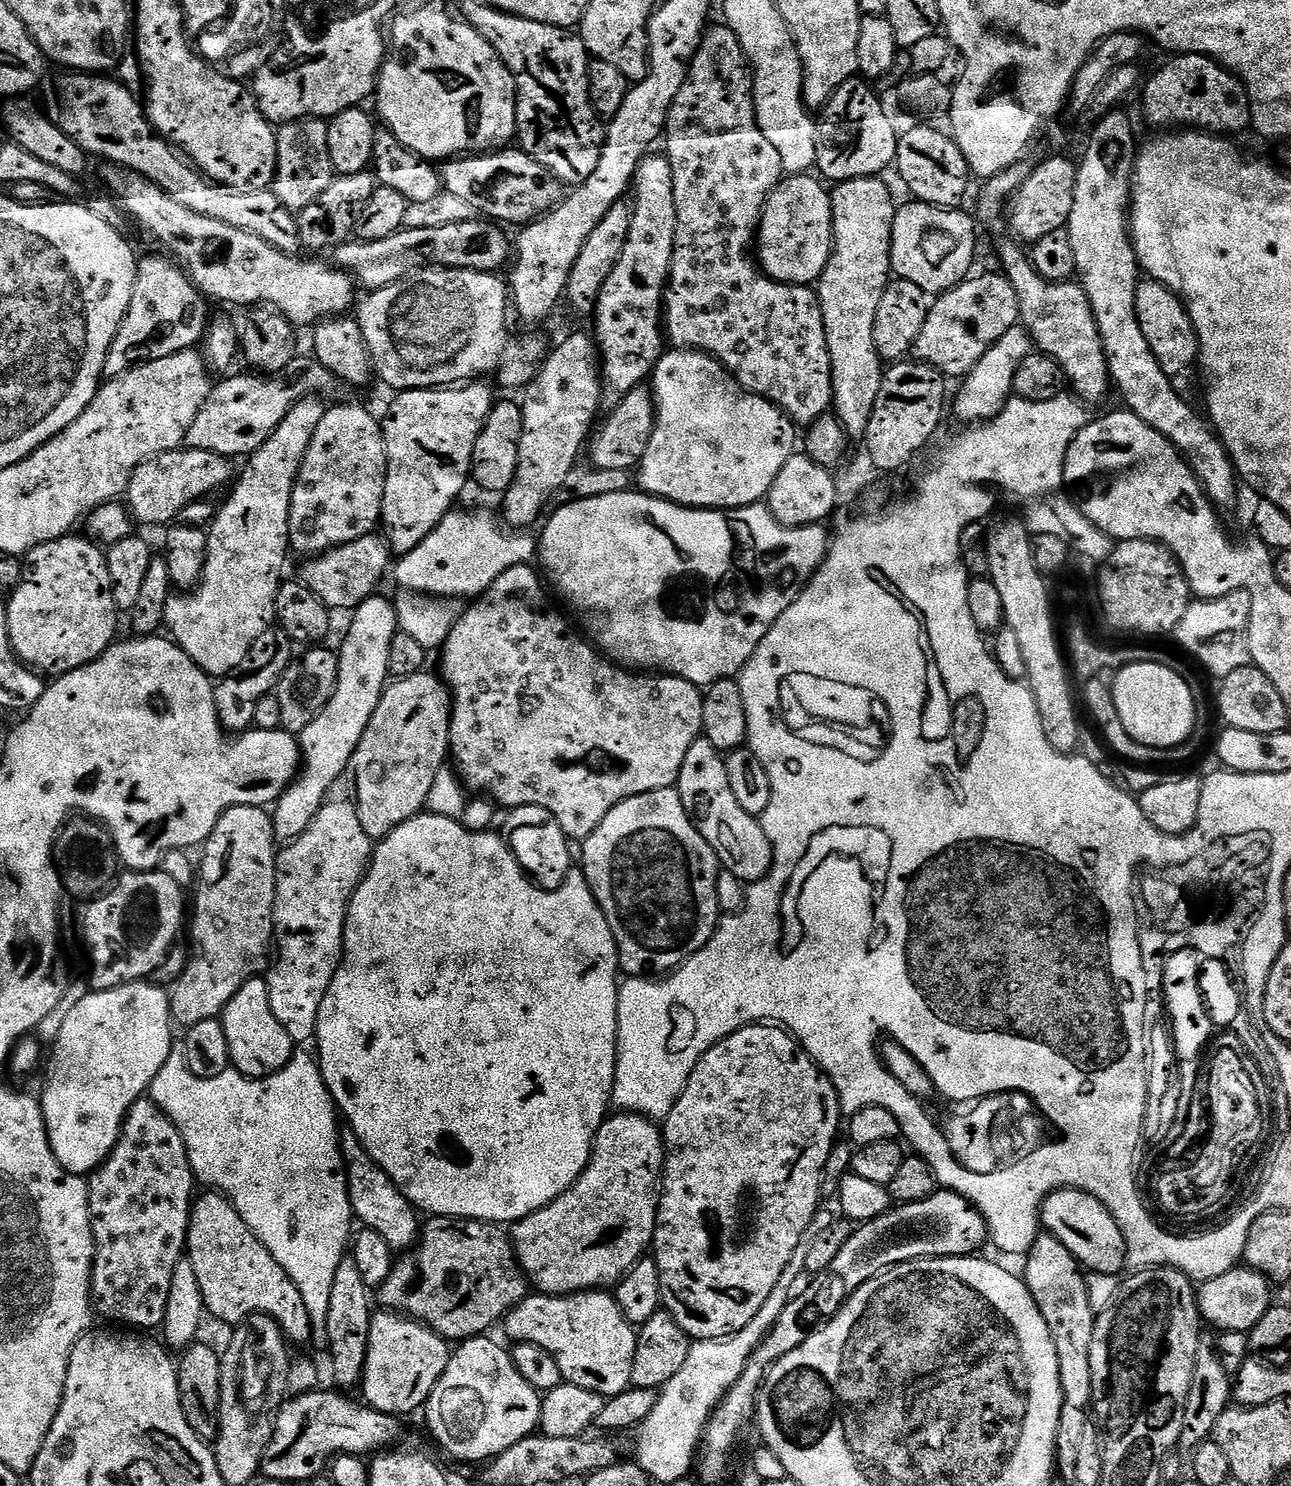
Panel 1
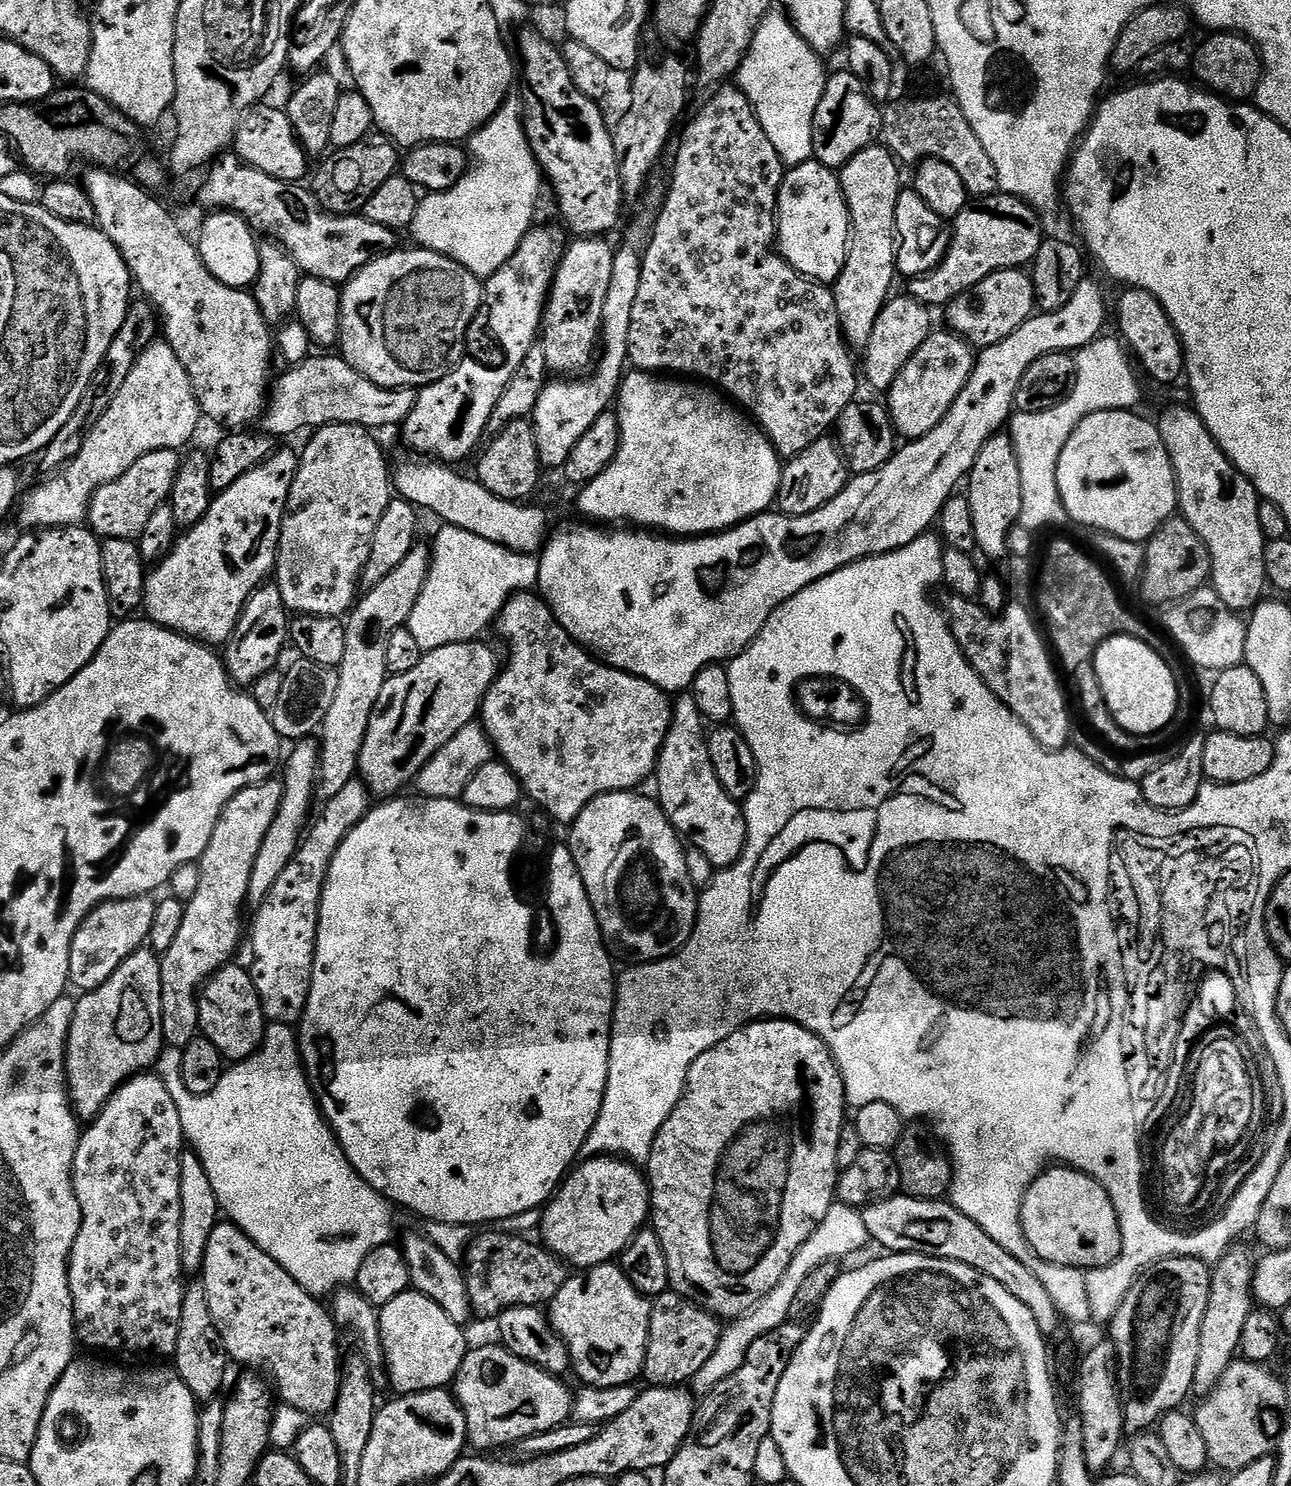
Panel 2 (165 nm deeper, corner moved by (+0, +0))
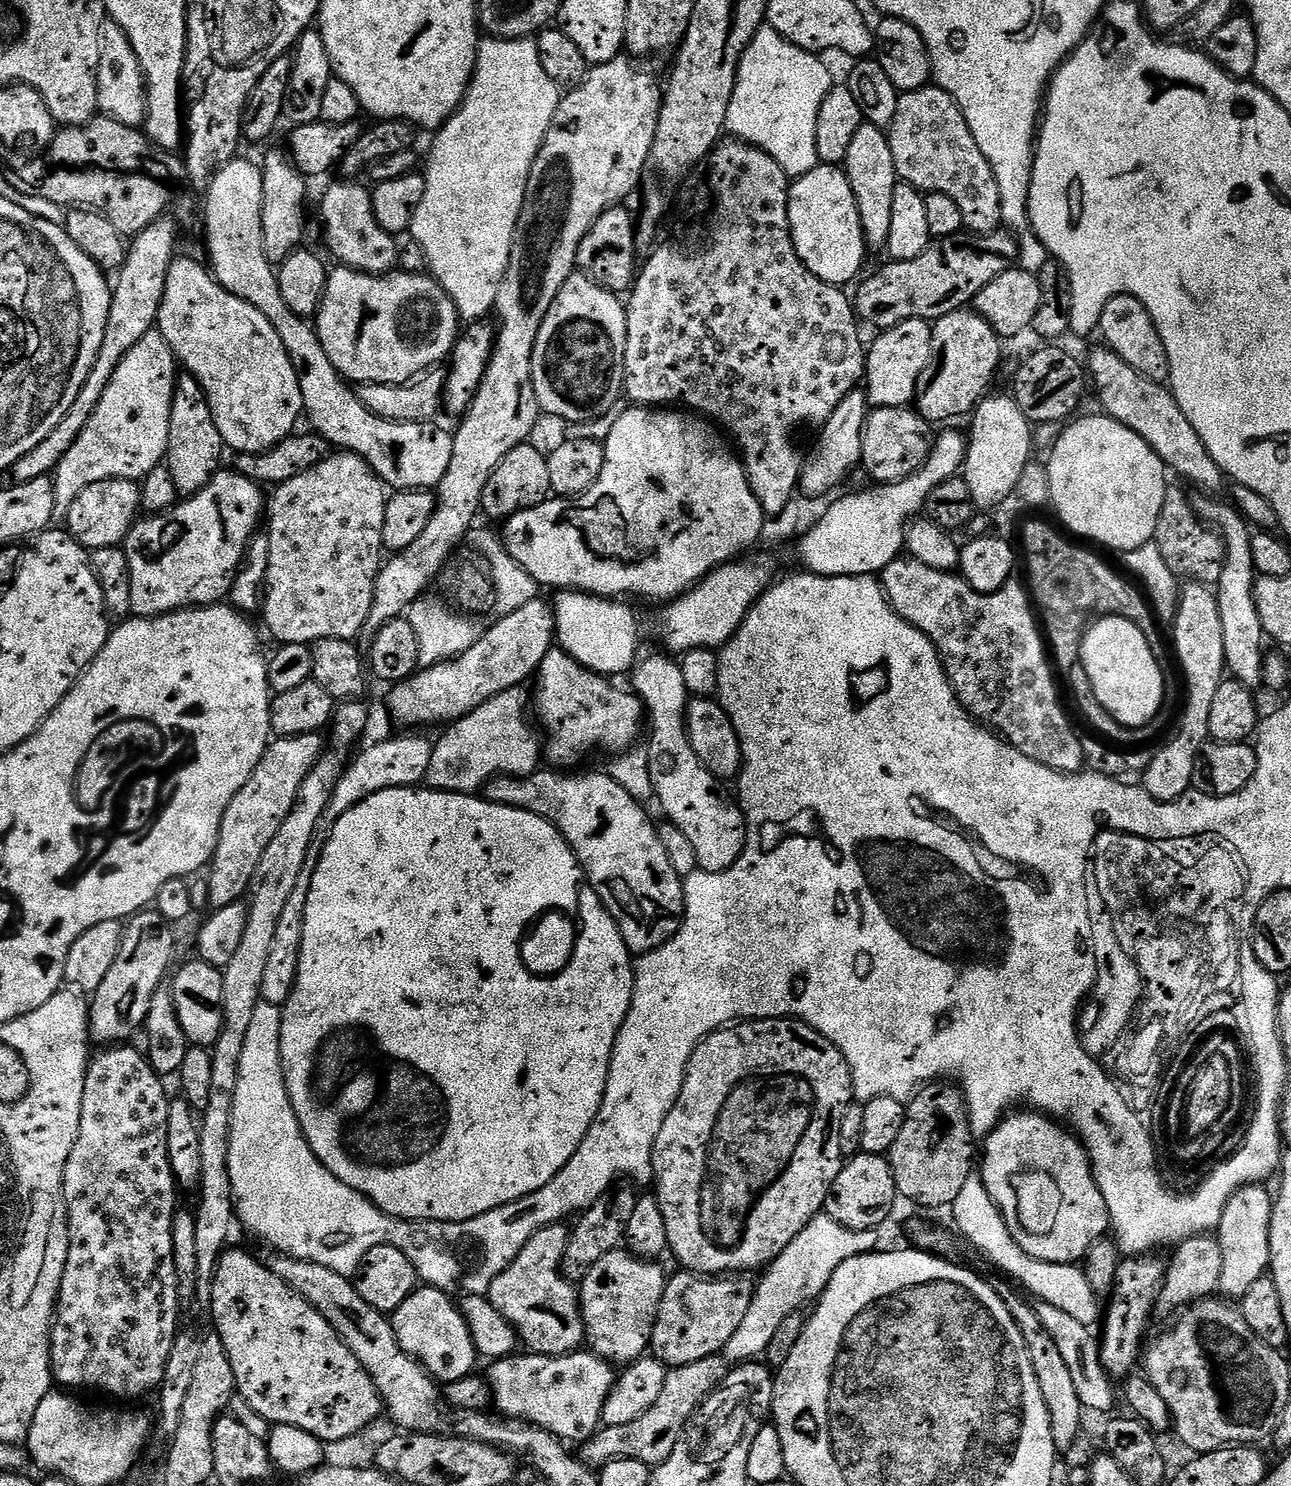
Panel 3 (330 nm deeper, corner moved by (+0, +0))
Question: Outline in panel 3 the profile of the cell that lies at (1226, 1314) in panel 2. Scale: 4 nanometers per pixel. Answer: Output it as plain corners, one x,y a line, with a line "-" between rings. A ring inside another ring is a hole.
1248,1184
1239,1188
1230,1198
1230,1202
1226,1202
1226,1210
1222,1210
1220,1224
1214,1229
1215,1238
1222,1246
1222,1278
1219,1291
1225,1297
1244,1296
1246,1290
1254,1286
1254,1282
1269,1275
1270,1218
1274,1196
1266,1189
1264,1184

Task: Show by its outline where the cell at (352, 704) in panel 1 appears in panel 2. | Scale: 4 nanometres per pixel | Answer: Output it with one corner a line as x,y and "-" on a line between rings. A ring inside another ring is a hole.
309,738
299,741
293,748
296,749
289,756
287,753
286,759
282,764
282,779
284,781
282,806
278,810
278,814
274,818
274,823
270,826
270,830
266,830
266,839
262,841
262,850
258,850
258,858
254,858
254,866
250,870
248,904
252,906
259,906
266,898
266,894
270,894
270,886
274,886
274,882
278,882
282,870
286,870
286,866
292,861
298,849
300,849
300,841
303,840
304,833
310,824
308,811
311,810
312,804
314,805
314,801
316,800
316,781
320,774
320,746
315,739

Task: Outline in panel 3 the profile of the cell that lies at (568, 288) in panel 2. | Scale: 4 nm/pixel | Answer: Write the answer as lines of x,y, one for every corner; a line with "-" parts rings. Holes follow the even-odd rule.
573,274
570,278
566,278
566,282
562,286
562,290
558,290
558,298
554,298
554,302
550,306
550,310
546,314
546,318
542,322
542,330
538,330
538,338
534,342
534,354
532,355
532,381
534,382
534,394
540,403
540,411
545,417
557,416
565,425
586,423
591,420
602,418
609,410
614,402
622,397
624,390
624,355
626,354
626,304
617,293
606,290
602,286
598,286
583,274

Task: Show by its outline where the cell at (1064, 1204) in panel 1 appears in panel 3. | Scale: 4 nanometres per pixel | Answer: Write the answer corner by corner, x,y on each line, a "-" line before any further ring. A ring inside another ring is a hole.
1016,1110
1011,1114
1005,1115
1004,1119
996,1129
986,1137
982,1144
982,1164
984,1160
984,1172
982,1179
990,1198
998,1206
1014,1242
1022,1246
1026,1254
1030,1254
1033,1260
1044,1260
1047,1264
1058,1264
1061,1266
1072,1266
1077,1262
1083,1261
1088,1252
1099,1240
1105,1239
1107,1230
1110,1228
1110,1213
1106,1210
1106,1198
1102,1198
1102,1190
1098,1190
1096,1180
1092,1176
1092,1166
1088,1159
1088,1152
1079,1139
1063,1123
1057,1122
1053,1117
1039,1110

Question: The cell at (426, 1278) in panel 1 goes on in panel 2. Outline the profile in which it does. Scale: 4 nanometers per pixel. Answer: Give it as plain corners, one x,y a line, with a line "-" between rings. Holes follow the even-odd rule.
484,1230
480,1237
473,1239
468,1245
468,1251
466,1253
466,1275
468,1278
468,1293
470,1294
470,1302
472,1303
472,1311
477,1317
479,1316
492,1316
492,1318
499,1317
500,1313
504,1311
505,1308
513,1308
514,1306
530,1306
535,1308
537,1306
548,1306
553,1303
558,1294
558,1290
562,1290
562,1286
568,1281
570,1275
569,1265
565,1264
559,1256
555,1256
548,1248
545,1248
543,1243
536,1242
536,1244
531,1244
528,1238
525,1238
520,1234
513,1234
511,1231
505,1230
505,1232
488,1232
492,1230

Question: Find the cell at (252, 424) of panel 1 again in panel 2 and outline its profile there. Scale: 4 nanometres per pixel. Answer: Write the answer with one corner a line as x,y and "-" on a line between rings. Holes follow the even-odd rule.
313,355
302,364
289,367
289,372
271,385
262,417
263,431
269,436
283,438
295,432
324,428
327,424
353,424
369,430
392,428
395,424
396,427
403,425
414,410
417,389
383,388
358,374
343,356
320,355
324,356

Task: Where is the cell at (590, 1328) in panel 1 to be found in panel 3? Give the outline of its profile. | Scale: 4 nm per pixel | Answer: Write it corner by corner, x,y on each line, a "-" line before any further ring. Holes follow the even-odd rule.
627,1250
606,1254
606,1258
600,1259
598,1266
578,1284
587,1347
598,1356
610,1358
616,1366
627,1366
645,1355
652,1339
652,1324
658,1318
660,1293
664,1291
665,1283
665,1277
660,1277
653,1261
638,1260

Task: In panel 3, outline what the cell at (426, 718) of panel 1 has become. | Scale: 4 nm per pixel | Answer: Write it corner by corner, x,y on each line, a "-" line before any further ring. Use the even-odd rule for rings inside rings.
537,598
526,602
514,614
506,614
497,619
493,628
485,627
472,647
450,660
444,660
441,664
432,668
417,671
415,676
408,677
391,685
392,693
388,696
388,712
400,724
405,724
405,729
416,730
419,724
442,724
448,726
455,720
460,720
470,714
476,707
482,706
488,699
494,698
503,691
511,688
519,688
525,682
531,681
537,675
542,666
542,658
557,643
556,639
556,613
553,605
548,604
543,598

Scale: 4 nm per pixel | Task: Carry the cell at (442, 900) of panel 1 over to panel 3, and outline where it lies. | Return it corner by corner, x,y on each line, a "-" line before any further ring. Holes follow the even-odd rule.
427,786
391,788
358,802
358,806
346,810
346,814
342,814
342,818
331,825
329,832
332,833
320,848
320,860
316,864
310,882
310,894
306,898
296,985
290,998
282,1005
280,1057
284,1063
284,1085
294,1106
294,1114
298,1114
300,1129
310,1150
314,1150
322,1166
326,1166
326,1170
330,1170
330,1174
334,1174
338,1182
346,1182
350,1190
358,1190
367,1200
374,1202
374,1206
400,1220
469,1220
542,1190
542,1186
546,1186
546,1182
550,1182
550,1178
554,1178
554,1174
558,1174
562,1166
566,1166
566,1162
574,1158
578,1146
582,1146
582,1138
586,1138
602,1106
612,1051
622,1030
622,1022
626,1022
626,1014
632,1001
636,977
633,953
629,952
614,918
604,909
604,903
588,883
578,858
572,853
572,847
564,841
562,833
551,822
543,820
537,812
530,812
519,806
511,808
508,804
491,804
490,801
479,798
476,794
439,792

